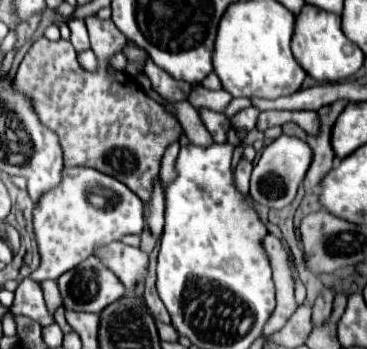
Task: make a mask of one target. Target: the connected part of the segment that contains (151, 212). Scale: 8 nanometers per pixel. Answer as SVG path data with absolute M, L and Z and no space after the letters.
M160 178L154 180L154 192L150 194L150 202L146 202L144 206L144 218L150 234L154 238L160 238L164 228L164 190Z

